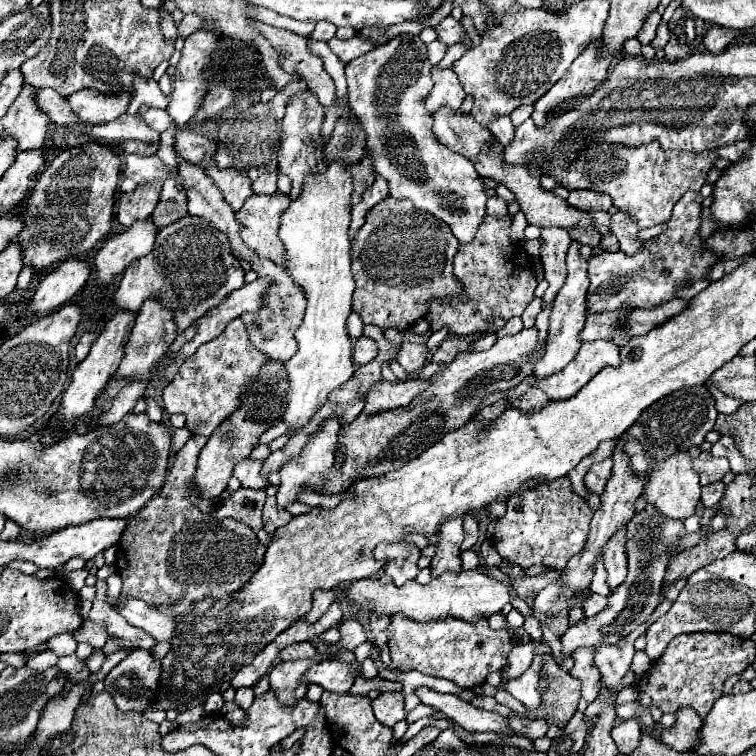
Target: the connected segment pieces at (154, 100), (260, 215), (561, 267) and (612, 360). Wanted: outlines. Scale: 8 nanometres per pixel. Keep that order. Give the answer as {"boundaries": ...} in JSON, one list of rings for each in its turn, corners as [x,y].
{"boundaries":[[[[137,77],[137,79],[135,79],[135,93],[133,93],[133,97],[131,97],[127,115],[135,115],[141,105],[165,109],[167,103],[169,103],[169,99],[167,99],[167,95],[163,95],[163,91],[159,89],[157,81]]],[[[251,195],[247,203],[237,211],[237,221],[241,223],[243,241],[259,253],[259,257],[267,257],[277,265],[287,265],[285,245],[277,237],[281,215],[289,209],[289,195]]],[[[551,227],[551,229],[541,231],[541,239],[545,241],[543,249],[541,249],[541,261],[543,261],[543,269],[545,269],[545,279],[549,281],[549,287],[543,295],[543,309],[545,309],[547,305],[553,303],[557,291],[565,283],[565,275],[567,275],[565,255],[567,255],[571,237],[565,229]]],[[[609,341],[583,343],[581,349],[579,349],[579,353],[575,355],[575,359],[573,359],[563,371],[559,371],[557,375],[551,375],[551,377],[545,377],[545,379],[535,379],[532,375],[528,376],[518,384],[517,387],[509,389],[509,391],[501,391],[501,393],[493,393],[493,395],[485,397],[483,403],[481,403],[481,407],[483,407],[483,405],[491,405],[491,403],[495,403],[497,399],[507,399],[508,403],[517,401],[532,384],[535,385],[535,387],[541,387],[541,391],[545,391],[545,395],[547,395],[549,399],[571,399],[593,375],[599,373],[599,369],[601,369],[603,365],[617,365],[617,363],[619,363],[619,349],[617,349],[617,345],[613,345],[613,343],[609,343]]]]}

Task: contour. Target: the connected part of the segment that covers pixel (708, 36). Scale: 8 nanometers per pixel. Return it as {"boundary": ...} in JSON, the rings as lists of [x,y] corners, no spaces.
{"boundary":[[[713,25],[709,27],[709,31],[705,33],[705,47],[711,51],[711,53],[721,53],[729,47],[729,43],[739,35],[737,29],[727,29],[727,27],[719,27],[719,25]]]}

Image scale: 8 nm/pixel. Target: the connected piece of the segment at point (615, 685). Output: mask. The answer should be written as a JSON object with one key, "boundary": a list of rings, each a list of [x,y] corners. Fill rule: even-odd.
{"boundary":[[[664,599],[655,609],[651,617],[641,626],[637,627],[625,637],[625,645],[623,647],[615,647],[615,645],[597,645],[595,647],[595,665],[601,671],[603,683],[615,691],[623,689],[623,673],[629,671],[631,659],[635,655],[633,649],[633,641],[638,636],[644,635],[647,628],[652,625],[659,617],[663,616],[671,608],[672,602]]]}

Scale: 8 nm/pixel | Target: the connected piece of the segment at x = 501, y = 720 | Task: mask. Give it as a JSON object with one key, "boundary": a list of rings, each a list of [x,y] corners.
{"boundary":[[[417,687],[415,695],[419,697],[419,701],[423,705],[429,705],[435,711],[445,713],[465,731],[495,731],[495,733],[503,733],[503,735],[513,735],[505,717],[501,717],[499,713],[493,713],[493,711],[477,709],[469,701],[463,701],[459,695],[437,693],[429,687]]]}

